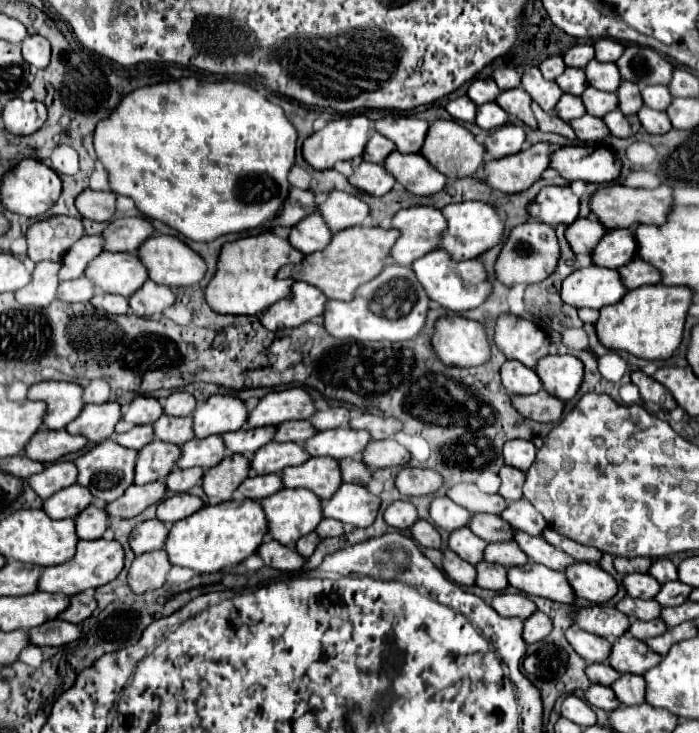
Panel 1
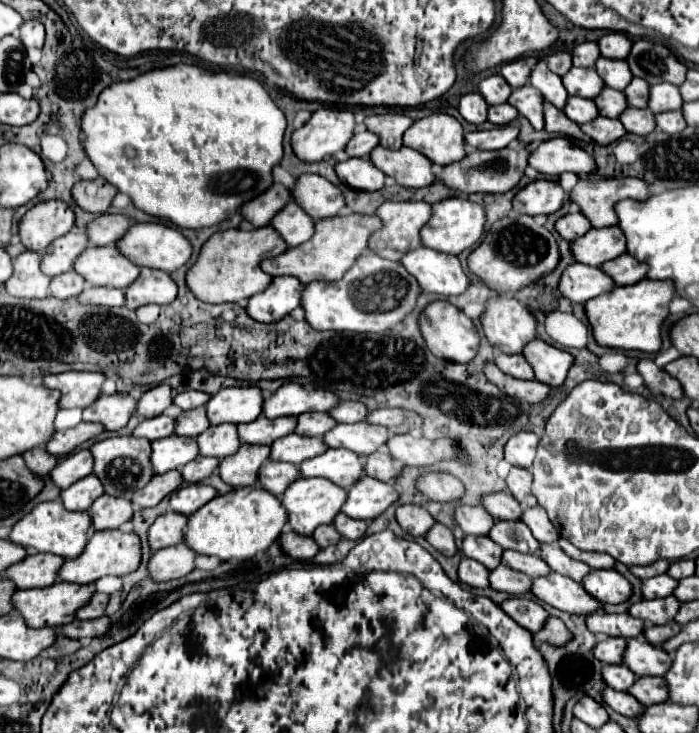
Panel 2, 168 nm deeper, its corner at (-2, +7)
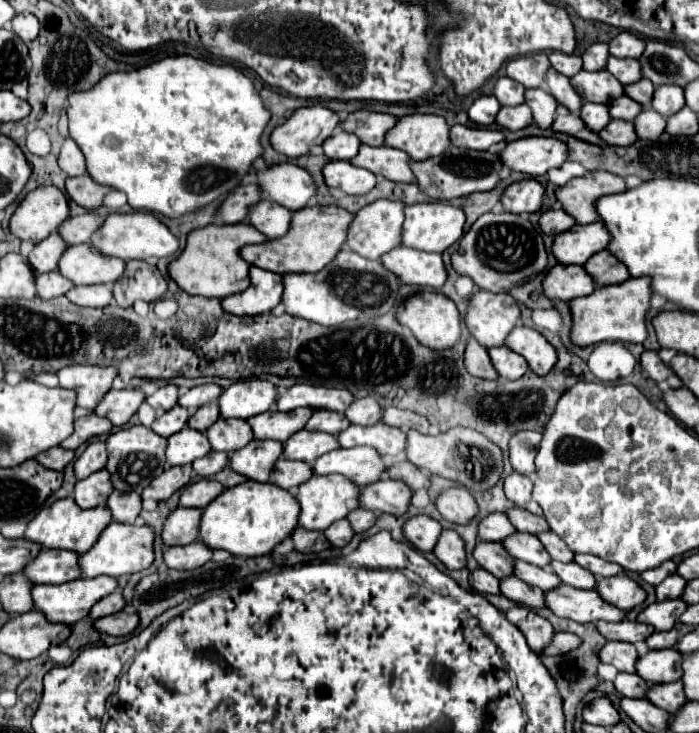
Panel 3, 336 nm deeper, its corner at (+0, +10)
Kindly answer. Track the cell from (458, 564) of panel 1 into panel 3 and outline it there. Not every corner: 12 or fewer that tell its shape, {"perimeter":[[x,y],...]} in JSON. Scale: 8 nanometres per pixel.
{"perimeter":[[484,568],[470,574],[470,584],[480,594],[500,594],[498,578]]}

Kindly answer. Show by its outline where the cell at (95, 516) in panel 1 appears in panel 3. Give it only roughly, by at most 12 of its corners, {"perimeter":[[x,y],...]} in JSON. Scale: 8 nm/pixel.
{"perimeter":[[112,492],[106,506],[114,522],[134,524],[142,510],[138,492]]}

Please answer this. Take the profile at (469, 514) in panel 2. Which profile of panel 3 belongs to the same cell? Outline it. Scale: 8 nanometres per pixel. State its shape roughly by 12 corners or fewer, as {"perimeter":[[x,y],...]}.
{"perimeter":[[502,512],[490,514],[478,526],[484,542],[502,542],[516,528]]}

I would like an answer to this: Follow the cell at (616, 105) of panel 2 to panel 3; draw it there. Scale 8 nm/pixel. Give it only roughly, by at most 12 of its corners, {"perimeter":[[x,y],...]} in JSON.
{"perimeter":[[626,94],[608,108],[612,118],[632,120],[642,112]]}

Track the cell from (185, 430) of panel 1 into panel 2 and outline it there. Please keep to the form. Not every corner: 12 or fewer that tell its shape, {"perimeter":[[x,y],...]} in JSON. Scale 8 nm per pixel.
{"perimeter":[[206,409],[184,411],[176,435],[198,437],[210,427]]}

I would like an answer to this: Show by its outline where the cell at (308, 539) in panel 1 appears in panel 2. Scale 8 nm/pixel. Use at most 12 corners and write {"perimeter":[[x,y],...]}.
{"perimeter":[[320,525],[312,533],[320,547],[338,543],[340,535],[332,525]]}

